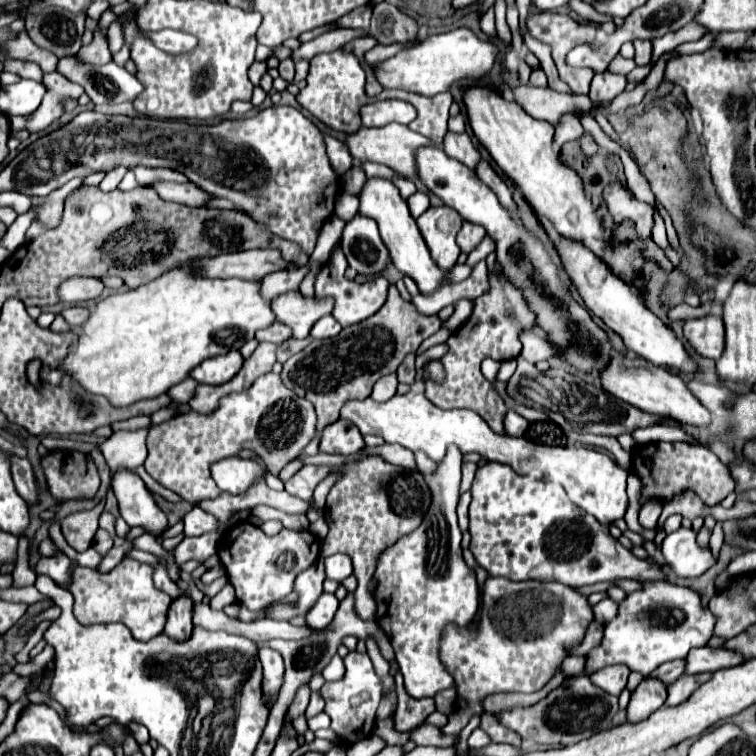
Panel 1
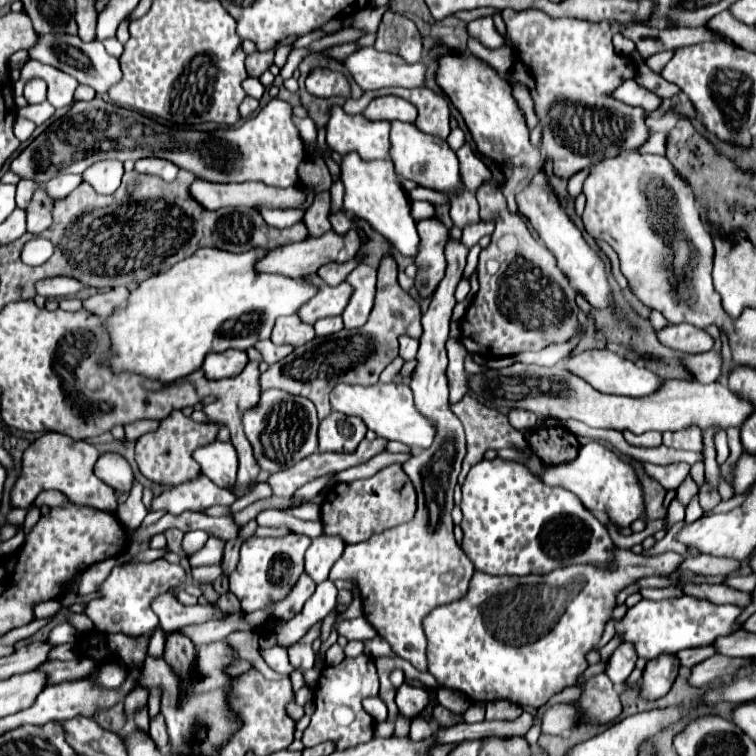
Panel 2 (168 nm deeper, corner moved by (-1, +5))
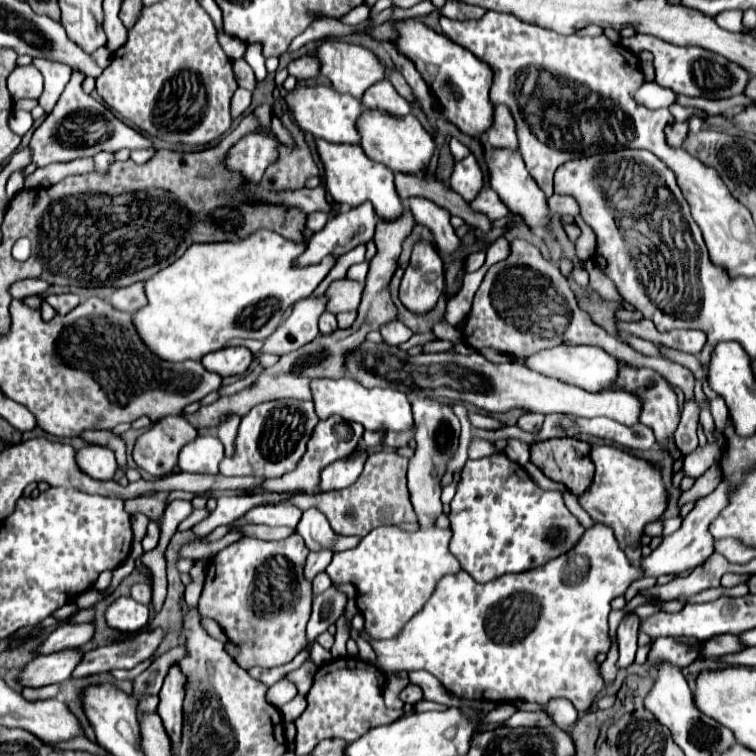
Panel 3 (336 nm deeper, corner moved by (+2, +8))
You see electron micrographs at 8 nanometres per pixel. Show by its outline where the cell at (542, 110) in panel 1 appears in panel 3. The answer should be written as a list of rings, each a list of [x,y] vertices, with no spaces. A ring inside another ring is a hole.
[[[645,82],[639,90],[635,90],[635,102],[657,110],[657,108],[669,108],[675,102],[675,92],[659,86],[657,82]]]

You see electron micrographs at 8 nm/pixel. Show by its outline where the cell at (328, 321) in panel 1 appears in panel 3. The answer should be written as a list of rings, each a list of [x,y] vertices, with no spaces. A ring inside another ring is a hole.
[[[323,312],[319,318],[319,332],[321,334],[331,334],[333,330],[337,330],[337,318],[331,312]]]

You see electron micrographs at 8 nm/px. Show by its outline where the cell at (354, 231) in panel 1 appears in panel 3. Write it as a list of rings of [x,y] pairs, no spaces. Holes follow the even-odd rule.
[[[313,212],[313,214],[307,216],[307,228],[309,228],[311,232],[319,232],[319,230],[327,224],[327,220],[329,220],[327,214],[323,214],[323,212]]]

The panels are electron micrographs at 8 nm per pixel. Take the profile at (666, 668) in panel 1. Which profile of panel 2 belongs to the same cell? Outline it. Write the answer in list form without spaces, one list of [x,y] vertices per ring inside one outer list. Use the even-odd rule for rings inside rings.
[[[708,645],[708,647],[696,647],[696,649],[682,649],[682,651],[678,651],[676,655],[678,655],[682,667],[692,669],[694,665],[702,663],[704,659],[716,655],[716,647],[714,647],[714,645]]]

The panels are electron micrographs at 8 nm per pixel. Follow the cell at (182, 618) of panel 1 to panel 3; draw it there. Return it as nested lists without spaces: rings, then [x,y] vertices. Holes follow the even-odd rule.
[[[175,662],[163,682],[163,688],[159,692],[159,708],[157,714],[163,718],[165,730],[171,736],[175,744],[181,742],[181,730],[183,730],[183,698],[185,698],[187,680],[183,678],[183,672],[179,670],[179,664]]]

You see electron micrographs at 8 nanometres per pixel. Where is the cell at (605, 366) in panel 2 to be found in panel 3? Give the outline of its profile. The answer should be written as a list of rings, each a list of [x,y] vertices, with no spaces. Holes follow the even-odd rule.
[[[555,346],[555,348],[549,348],[549,350],[541,350],[533,356],[527,358],[525,362],[531,370],[537,370],[545,376],[553,376],[561,382],[567,382],[567,384],[573,384],[573,386],[579,386],[587,392],[603,392],[603,390],[615,390],[615,384],[619,380],[619,368],[621,368],[621,362],[607,354],[603,348],[599,346]]]

